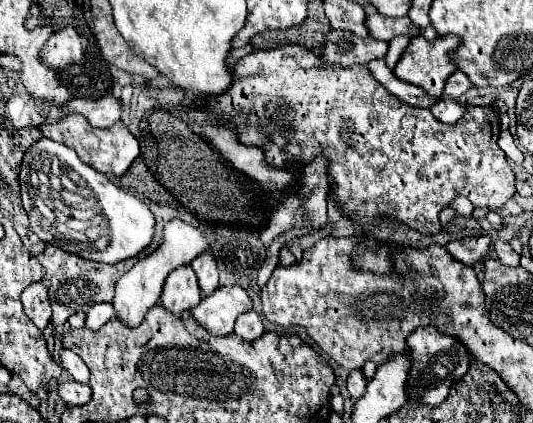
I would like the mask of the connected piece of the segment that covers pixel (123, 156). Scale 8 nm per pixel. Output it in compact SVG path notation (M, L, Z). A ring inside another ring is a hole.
M71 113L71 117L65 117L65 121L57 121L55 125L47 125L47 123L39 125L39 131L43 133L43 137L49 137L53 141L59 141L75 149L83 163L91 165L93 169L109 177L121 177L129 169L129 165L135 161L135 157L139 155L139 143L135 135L123 125L123 121L117 121L115 125L107 129L99 129L99 127L89 125L85 117L79 117L79 113Z

